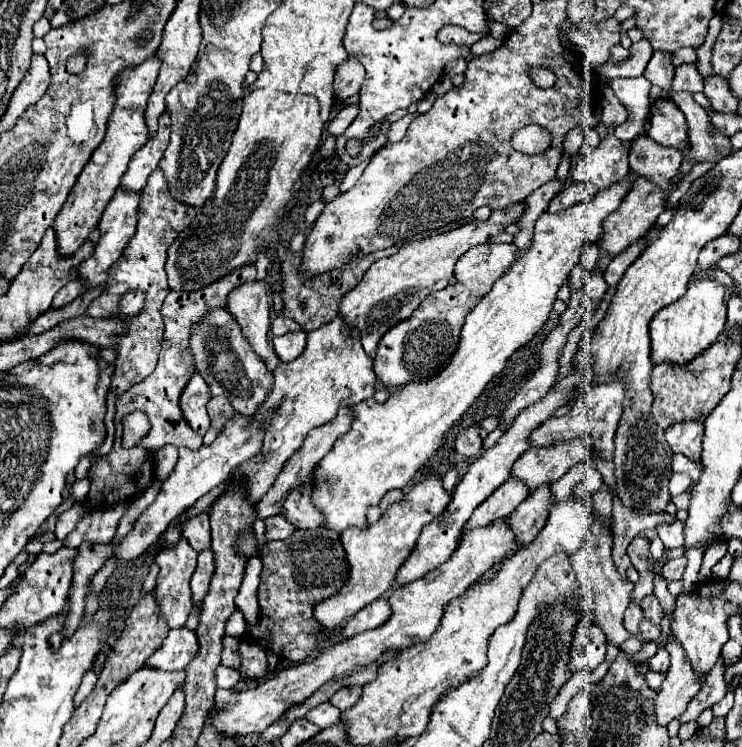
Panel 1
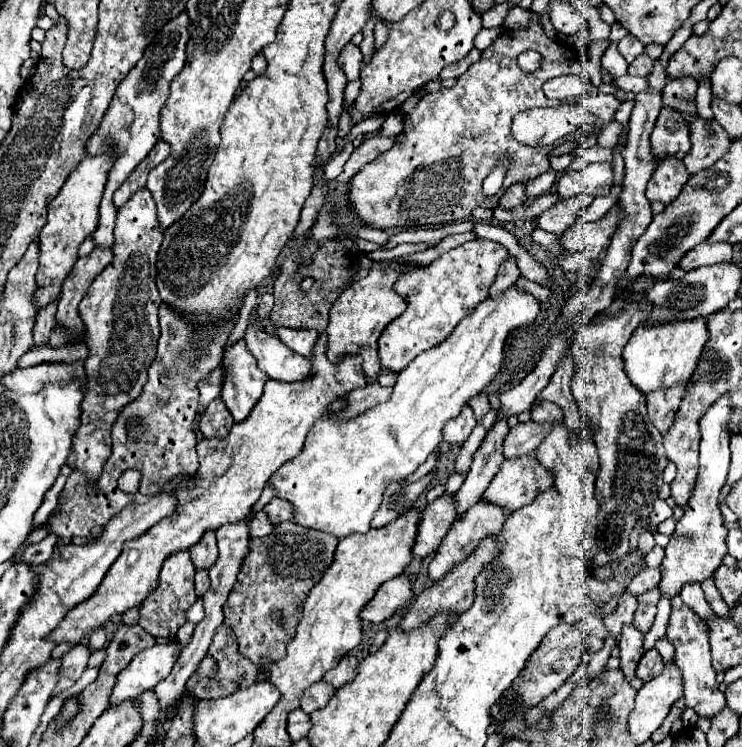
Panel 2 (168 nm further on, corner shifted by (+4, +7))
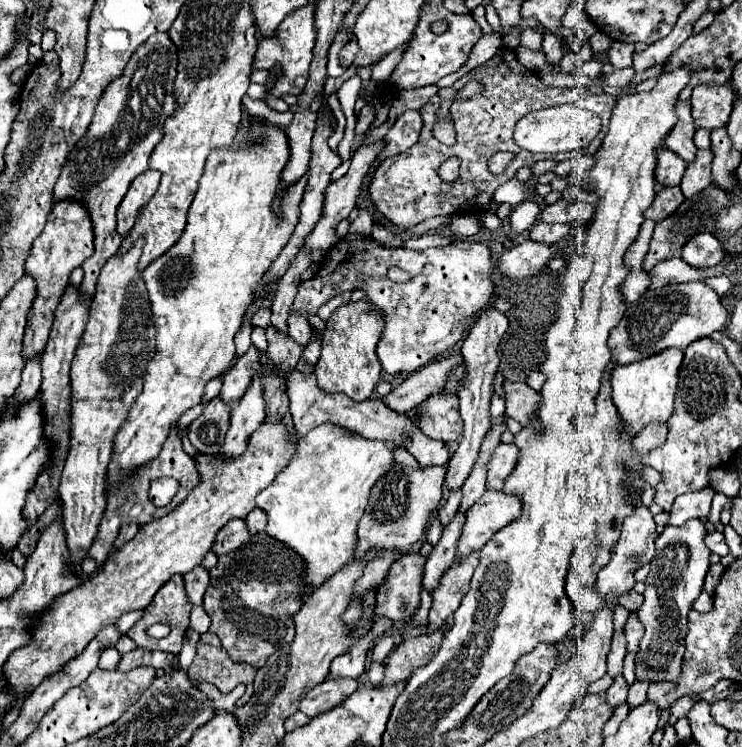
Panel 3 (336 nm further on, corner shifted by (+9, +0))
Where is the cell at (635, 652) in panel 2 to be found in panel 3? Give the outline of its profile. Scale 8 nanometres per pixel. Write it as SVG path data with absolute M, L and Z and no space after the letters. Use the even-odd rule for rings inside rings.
M621 675L607 689L607 701L609 701L609 705L613 709L617 709L619 705L623 705L627 701L627 683L625 683L625 679Z

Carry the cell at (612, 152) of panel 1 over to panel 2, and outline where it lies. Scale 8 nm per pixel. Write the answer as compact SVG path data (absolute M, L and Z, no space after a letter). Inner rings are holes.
M594 162L588 164L580 172L564 172L558 180L558 194L564 198L576 194L602 196L608 194L614 182L614 170L610 162Z

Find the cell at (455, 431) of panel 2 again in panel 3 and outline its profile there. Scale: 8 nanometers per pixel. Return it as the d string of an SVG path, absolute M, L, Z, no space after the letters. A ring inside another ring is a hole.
M437 393L427 397L423 403L415 407L415 417L419 419L419 429L437 441L455 443L461 437L463 421L459 415L459 399L457 395L445 397L445 393Z

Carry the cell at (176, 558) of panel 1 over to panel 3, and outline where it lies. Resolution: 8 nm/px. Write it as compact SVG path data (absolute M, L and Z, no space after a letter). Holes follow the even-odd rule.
M173 575L153 597L153 601L149 603L149 607L145 609L145 615L141 621L137 621L129 631L129 639L133 639L137 643L137 647L141 649L159 649L159 651L165 651L165 653L173 653L177 655L181 651L181 643L183 643L183 635L185 631L189 629L189 613L191 613L191 605L187 601L187 595L185 595L185 589L183 589L183 575ZM155 623L165 623L171 627L171 633L165 637L165 639L153 639L147 635L147 627L155 625Z

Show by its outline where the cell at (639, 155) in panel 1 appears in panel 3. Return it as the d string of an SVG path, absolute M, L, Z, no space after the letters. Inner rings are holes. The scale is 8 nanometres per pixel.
M663 187L655 199L653 199L653 205L645 211L645 217L659 223L663 221L665 217L669 217L671 213L675 213L675 209L683 203L683 193L679 187Z

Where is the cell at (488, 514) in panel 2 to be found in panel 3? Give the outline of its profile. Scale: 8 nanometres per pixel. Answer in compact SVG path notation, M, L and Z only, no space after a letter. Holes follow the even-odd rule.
M479 551L471 553L461 563L455 561L441 577L439 587L433 591L433 605L429 609L427 633L435 633L449 623L449 617L457 611L457 605L461 603L463 595L469 589L469 581L477 567L477 561L479 561Z

